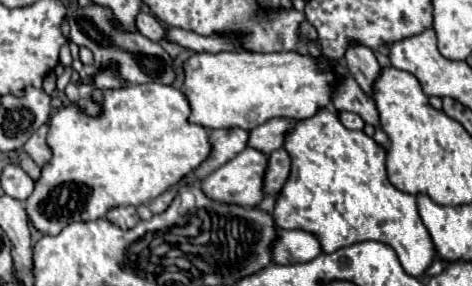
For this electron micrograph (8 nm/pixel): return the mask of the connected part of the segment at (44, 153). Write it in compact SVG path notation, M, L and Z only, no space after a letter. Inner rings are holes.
M41 126L23 146L23 150L31 156L31 160L35 160L35 164L39 168L43 168L43 164L47 164L47 160L51 160L51 148L47 148L47 130L49 130L49 126Z

